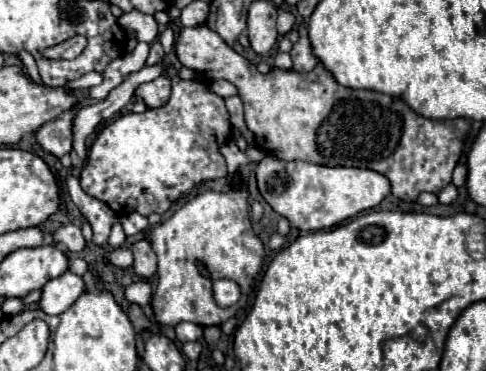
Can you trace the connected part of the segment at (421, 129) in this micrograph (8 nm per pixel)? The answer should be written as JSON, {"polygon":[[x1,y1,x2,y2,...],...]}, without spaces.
{"polygon":[[207,25,199,27,183,27,177,41,175,53,181,65,205,75,207,79,225,79,233,83,245,103,245,123,255,133,257,145,267,153,283,159,283,161,311,161,321,165,347,165,347,167,365,167,389,177,393,195,403,201,415,201,419,193,431,191,439,193,445,185,451,183,453,167,457,165,465,139,469,135,469,123,465,119,447,119,433,121,417,115,403,99,367,91,367,89,349,89,339,85,333,75,317,63,309,73,271,69,267,75,261,75,255,65,237,55,215,31]]}

